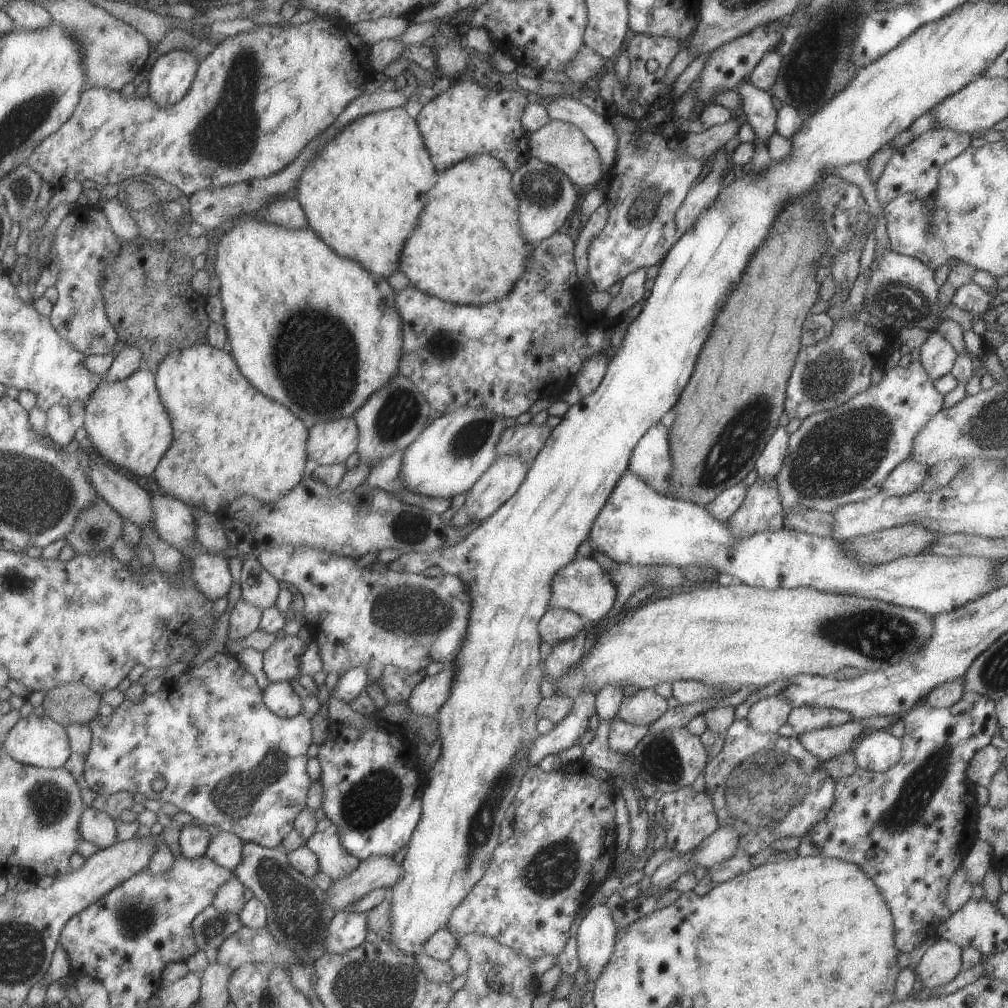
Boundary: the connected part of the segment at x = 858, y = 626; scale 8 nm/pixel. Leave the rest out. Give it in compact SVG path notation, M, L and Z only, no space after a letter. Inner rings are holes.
M714 581L708 588L701 590L693 587L689 593L674 594L669 597L657 600L656 602L647 602L646 606L639 606L633 610L625 611L620 614L613 626L609 626L596 643L589 638L586 644L585 654L581 656L578 663L570 672L563 675L557 681L554 681L553 692L555 694L565 694L573 700L575 695L581 689L589 689L597 694L604 684L620 684L621 686L638 686L640 689L653 689L659 682L673 681L699 681L706 685L727 685L737 690L740 686L749 686L753 684L757 688L767 685L775 680L784 680L796 674L819 675L820 677L831 677L833 673L843 667L853 667L861 672L878 671L886 666L905 660L909 655L914 655L930 639L934 631L934 618L930 614L915 610L914 608L902 607L890 602L878 601L872 598L865 598L861 595L843 594L840 592L825 592L811 587L777 587L768 589L765 587L750 587L745 583L733 581L727 586L723 586ZM590 644L595 645L593 650L587 648Z

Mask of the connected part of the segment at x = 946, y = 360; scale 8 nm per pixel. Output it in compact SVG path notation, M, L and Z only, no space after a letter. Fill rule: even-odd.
M933 330L920 346L919 361L928 377L933 380L950 372L956 355L951 343L939 331Z

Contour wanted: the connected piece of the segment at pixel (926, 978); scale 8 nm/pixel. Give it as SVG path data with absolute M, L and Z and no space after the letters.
M943 939L928 947L913 969L922 988L935 988L953 980L962 970L961 951L960 946Z

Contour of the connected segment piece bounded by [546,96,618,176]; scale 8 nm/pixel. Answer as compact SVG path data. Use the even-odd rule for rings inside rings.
M576 97L550 98L546 111L551 120L565 121L582 130L585 138L596 148L602 164L602 174L608 176L616 158L616 132L606 114L596 114Z

